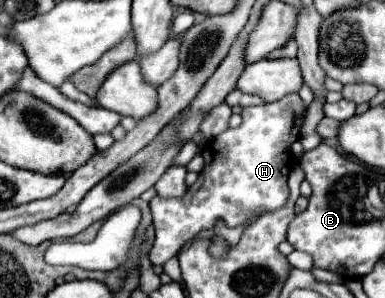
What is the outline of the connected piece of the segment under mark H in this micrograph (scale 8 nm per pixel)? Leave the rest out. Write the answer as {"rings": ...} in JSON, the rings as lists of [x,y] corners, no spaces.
{"rings":[[[289,93],[279,101],[259,107],[243,107],[241,127],[227,129],[217,141],[209,141],[205,153],[201,153],[205,167],[187,193],[181,199],[151,199],[149,205],[157,231],[155,245],[149,253],[151,263],[163,265],[201,229],[213,229],[219,219],[227,227],[237,227],[257,209],[273,211],[285,205],[289,197],[287,173],[291,167],[291,143],[299,139],[299,125],[305,111],[307,107],[299,93]]]}

